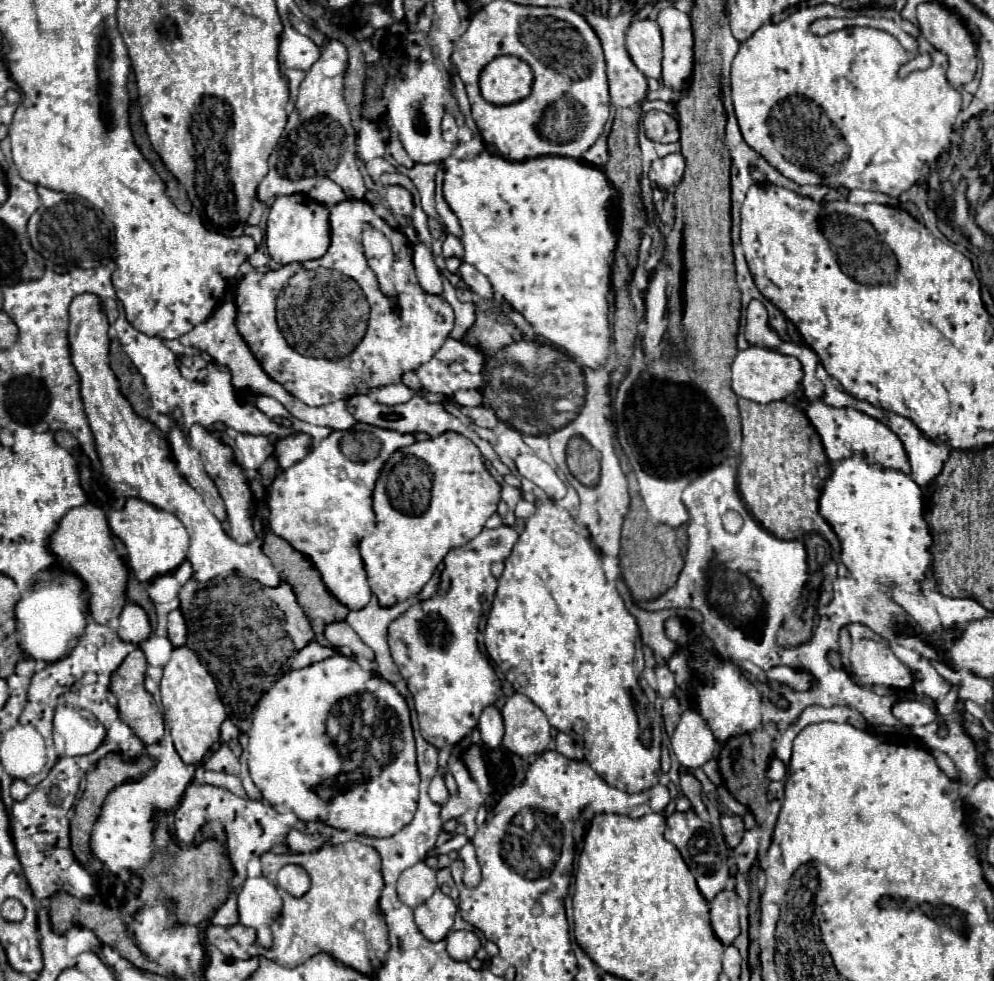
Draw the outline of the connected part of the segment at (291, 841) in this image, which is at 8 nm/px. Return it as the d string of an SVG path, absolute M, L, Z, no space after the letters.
M297 829L289 831L287 837L283 839L283 845L287 845L293 853L317 851L317 849L321 849L323 843L325 843L325 837L321 837L321 835L309 835L309 833Z

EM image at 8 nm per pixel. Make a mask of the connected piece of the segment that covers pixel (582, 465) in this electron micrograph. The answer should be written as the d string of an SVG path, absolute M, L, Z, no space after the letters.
M577 437L571 439L567 445L567 467L583 485L593 485L597 479L595 477L597 473L593 473L591 477L591 453L597 453L597 451Z

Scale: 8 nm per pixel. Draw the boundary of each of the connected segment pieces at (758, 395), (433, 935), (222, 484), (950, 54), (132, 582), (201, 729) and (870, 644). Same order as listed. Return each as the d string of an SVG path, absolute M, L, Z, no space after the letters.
M747 347L745 351L739 351L731 363L731 391L749 403L771 403L787 397L799 387L799 381L803 377L803 371L799 367L799 361L789 355L781 355L775 351L767 351L761 347Z
M437 891L429 901L417 907L413 915L415 915L415 925L423 935L423 939L437 943L449 935L457 915L457 905L449 897Z
M193 425L189 429L189 445L191 449L195 449L203 461L203 469L205 469L205 475L213 481L223 505L225 505L225 513L227 513L227 519L225 519L225 525L227 525L227 535L229 539L233 539L237 545L245 545L245 543L251 543L255 539L253 535L253 529L251 529L251 521L249 521L249 509L247 509L247 499L249 499L249 491L247 491L247 485L243 481L243 475L241 475L241 469L231 465L231 459L229 459L229 449L217 441L215 437L211 437L209 433L205 433L201 427Z
M937 3L917 5L917 25L921 29L921 35L927 39L927 43L937 53L943 53L943 57L947 57L947 61L949 61L949 69L947 69L949 83L963 87L969 81L973 81L973 77L977 73L977 57L975 57L975 43L969 39L967 29L947 9L943 9Z
M129 577L127 589L125 589L125 597L127 597L127 601L129 601L129 603L139 605L139 607L147 613L147 617L151 619L151 623L155 625L155 619L157 619L157 615L155 615L155 605L149 601L149 597L147 597L147 593L145 593L145 585L143 585L143 583L139 583L135 577Z
M175 647L163 669L159 693L165 709L163 717L169 725L177 755L187 765L199 765L205 753L219 741L219 727L225 719L225 705L219 697L215 681L187 647Z
M855 641L849 653L849 661L855 677L867 687L881 685L889 689L907 689L913 685L905 665L901 665L891 651L885 651L885 645L879 641Z

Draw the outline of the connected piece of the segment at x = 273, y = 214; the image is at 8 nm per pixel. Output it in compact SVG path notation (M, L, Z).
M287 195L275 197L267 215L267 235L265 247L269 257L277 265L299 263L319 259L329 247L329 227L327 227L327 207L315 203L307 195Z

